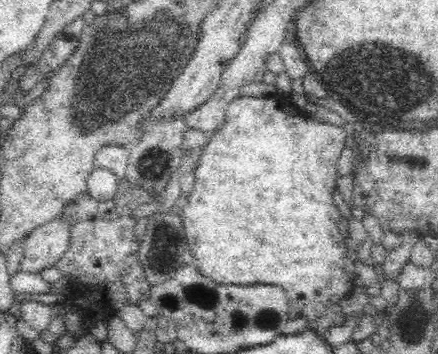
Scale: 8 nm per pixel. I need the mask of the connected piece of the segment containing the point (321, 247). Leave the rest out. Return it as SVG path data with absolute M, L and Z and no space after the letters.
M243 93L234 99L226 111L225 122L214 133L210 140L202 147L199 165L195 168L195 187L189 194L188 206L182 211L183 227L189 251L194 256L194 266L206 279L212 280L220 285L266 283L266 285L280 285L286 291L285 298L289 303L289 320L302 319L306 322L306 328L321 336L333 326L341 327L346 323L341 314L340 301L350 294L354 287L354 266L350 259L346 258L348 251L344 243L344 237L336 229L336 221L341 218L337 207L332 203L332 189L338 179L336 163L340 157L348 134L342 126L322 123L313 119L302 117L300 111L296 109L292 113L284 111L280 107L280 101L275 95L267 97L252 97Z

